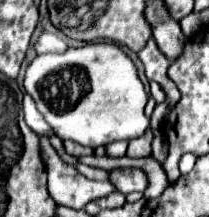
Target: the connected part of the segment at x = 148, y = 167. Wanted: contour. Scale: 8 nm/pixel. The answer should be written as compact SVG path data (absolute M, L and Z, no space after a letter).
M90 155L82 156L78 160L83 164L102 168L102 170L110 170L110 168L142 168L146 172L146 176L148 176L148 188L144 192L146 200L158 198L160 192L170 184L162 164L154 156L146 156L146 158L128 158L128 156L110 158L110 156L100 156L100 158L96 158L96 156Z

